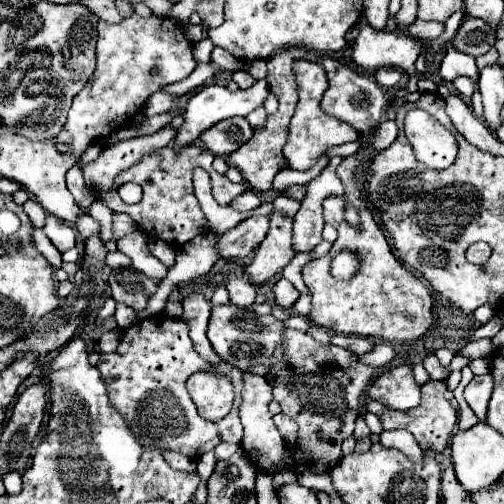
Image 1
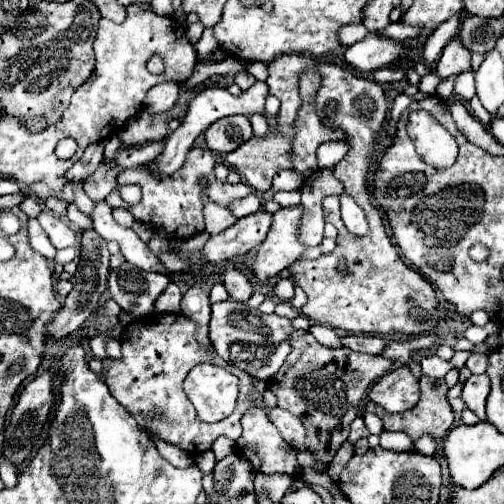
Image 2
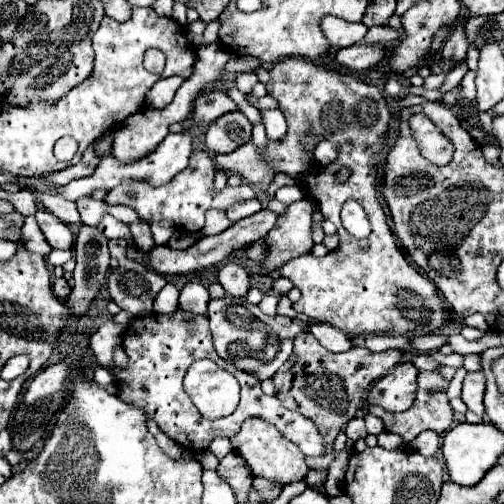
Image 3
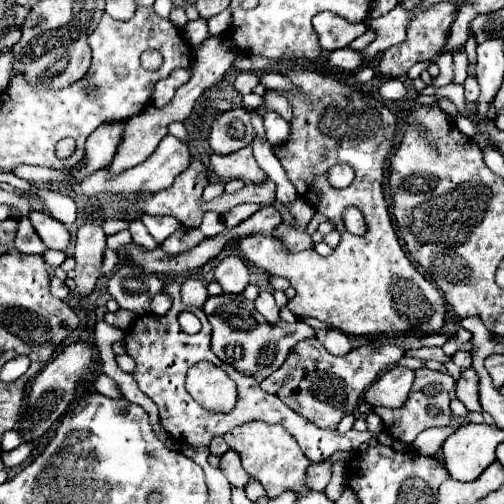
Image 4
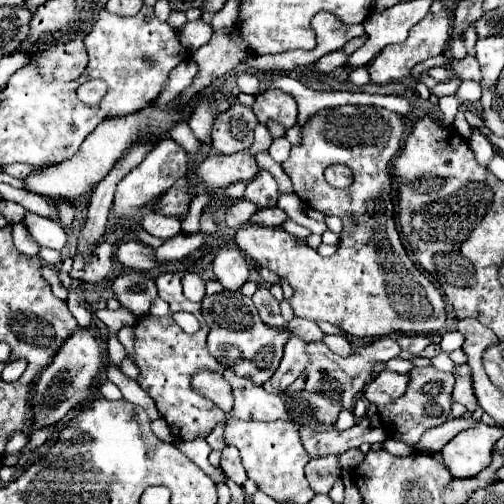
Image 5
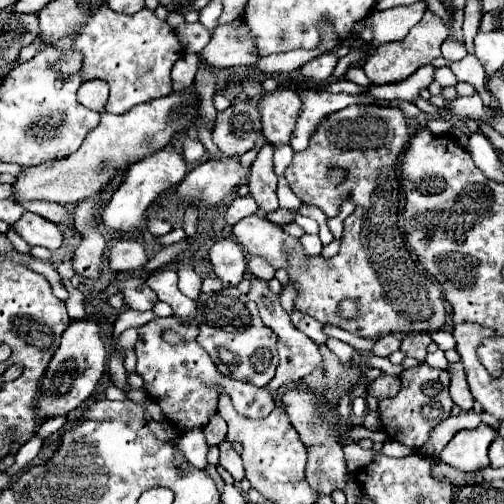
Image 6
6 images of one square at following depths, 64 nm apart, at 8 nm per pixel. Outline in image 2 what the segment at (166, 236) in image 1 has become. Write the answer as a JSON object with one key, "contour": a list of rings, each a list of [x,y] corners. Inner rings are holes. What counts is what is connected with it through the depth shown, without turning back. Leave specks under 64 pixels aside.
{"contour":[[[192,148],[184,168],[180,168],[180,172],[176,172],[176,176],[168,176],[168,180],[152,180],[150,172],[122,172],[118,176],[116,190],[112,190],[106,196],[106,204],[110,208],[122,206],[122,208],[130,210],[136,216],[136,220],[148,224],[150,228],[154,228],[154,230],[164,228],[168,234],[176,234],[176,238],[186,240],[186,238],[194,236],[196,232],[204,230],[202,196],[208,196],[208,200],[212,200],[220,206],[228,206],[232,200],[246,198],[248,194],[254,192],[252,186],[248,186],[248,184],[234,184],[232,186],[228,182],[224,182],[224,184],[218,182],[214,178],[214,164],[216,164],[216,158],[210,154],[210,150],[204,148],[204,152],[202,152],[202,148]],[[128,184],[138,184],[142,188],[142,202],[138,202],[136,206],[126,204],[118,194],[118,188],[128,186]]]}

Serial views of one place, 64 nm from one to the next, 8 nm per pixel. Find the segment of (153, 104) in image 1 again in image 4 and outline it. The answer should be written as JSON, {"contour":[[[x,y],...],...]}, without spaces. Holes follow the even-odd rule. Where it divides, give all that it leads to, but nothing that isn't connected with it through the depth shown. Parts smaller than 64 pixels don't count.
{"contour":[[[176,68],[168,78],[156,82],[154,96],[152,96],[152,104],[158,106],[158,108],[166,106],[166,104],[172,100],[174,92],[176,92],[182,84],[188,82],[188,78],[190,78],[190,68]]]}

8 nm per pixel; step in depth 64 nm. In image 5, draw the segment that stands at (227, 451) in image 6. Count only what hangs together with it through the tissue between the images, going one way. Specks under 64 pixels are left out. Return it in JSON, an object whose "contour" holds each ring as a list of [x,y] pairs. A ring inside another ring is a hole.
{"contour":[[[224,446],[222,450],[222,462],[220,462],[220,468],[224,470],[224,474],[234,480],[238,486],[242,486],[246,482],[246,470],[240,462],[240,454],[238,454],[238,448],[234,446]]]}

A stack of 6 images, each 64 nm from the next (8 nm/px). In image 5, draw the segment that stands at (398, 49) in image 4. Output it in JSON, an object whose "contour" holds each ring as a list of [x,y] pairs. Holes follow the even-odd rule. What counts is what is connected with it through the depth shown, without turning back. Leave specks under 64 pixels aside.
{"contour":[[[446,12],[440,14],[426,14],[416,26],[410,28],[410,36],[406,38],[404,44],[392,44],[386,46],[370,64],[366,64],[366,68],[370,74],[370,79],[376,84],[388,84],[388,82],[400,82],[406,76],[412,74],[412,68],[432,56],[442,54],[444,44],[450,40],[450,18]]]}

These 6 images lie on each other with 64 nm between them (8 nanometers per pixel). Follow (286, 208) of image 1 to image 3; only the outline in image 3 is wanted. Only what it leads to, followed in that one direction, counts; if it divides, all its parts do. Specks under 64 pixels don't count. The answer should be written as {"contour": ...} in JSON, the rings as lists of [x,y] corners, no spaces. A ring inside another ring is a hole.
{"contour":[[[282,186],[282,188],[276,192],[276,196],[274,196],[274,198],[288,206],[288,204],[292,204],[292,202],[296,202],[296,200],[304,198],[304,192],[300,192],[300,188],[298,188],[298,186]]]}

